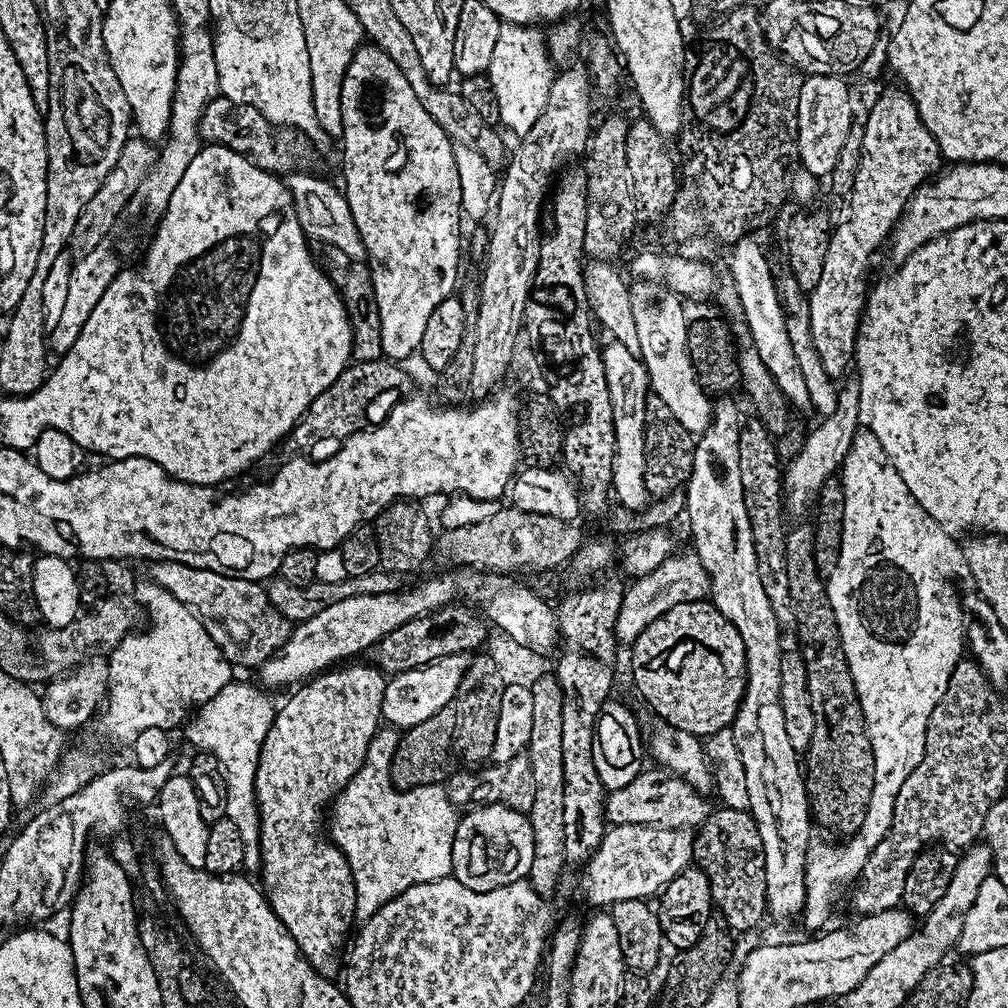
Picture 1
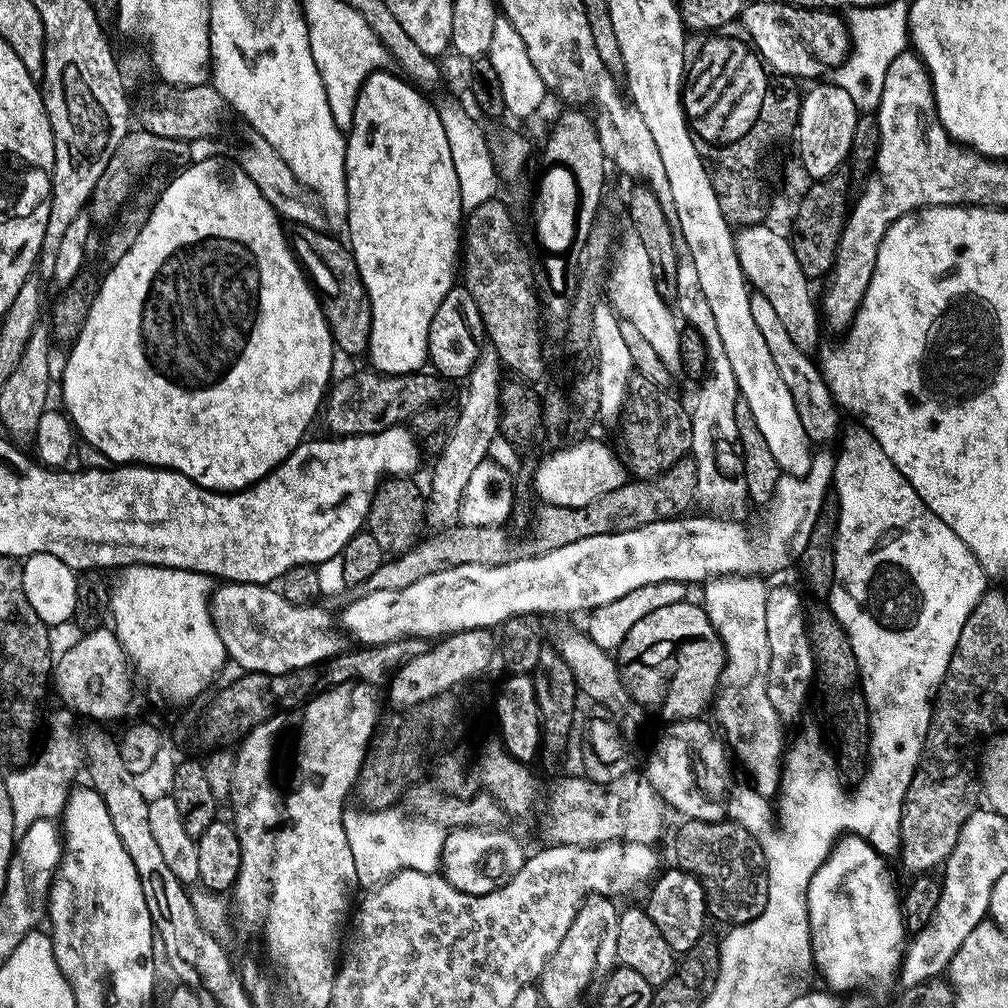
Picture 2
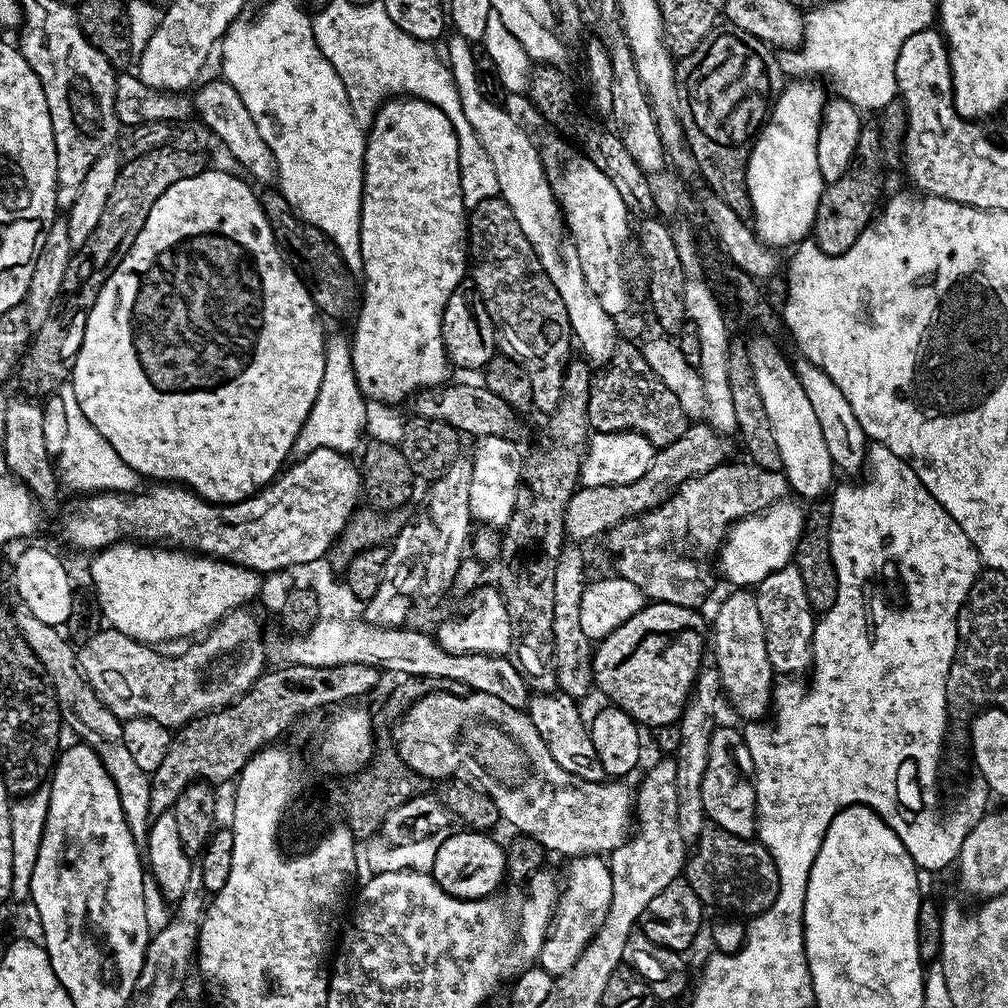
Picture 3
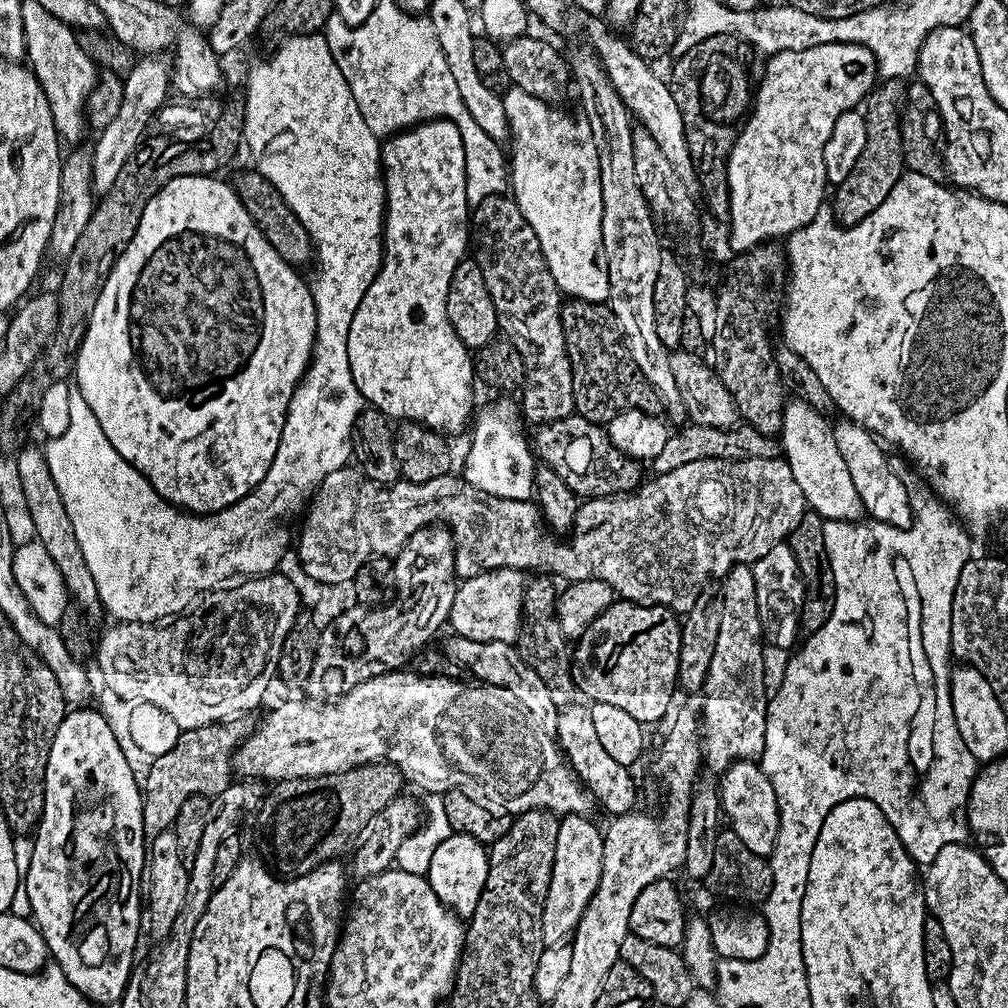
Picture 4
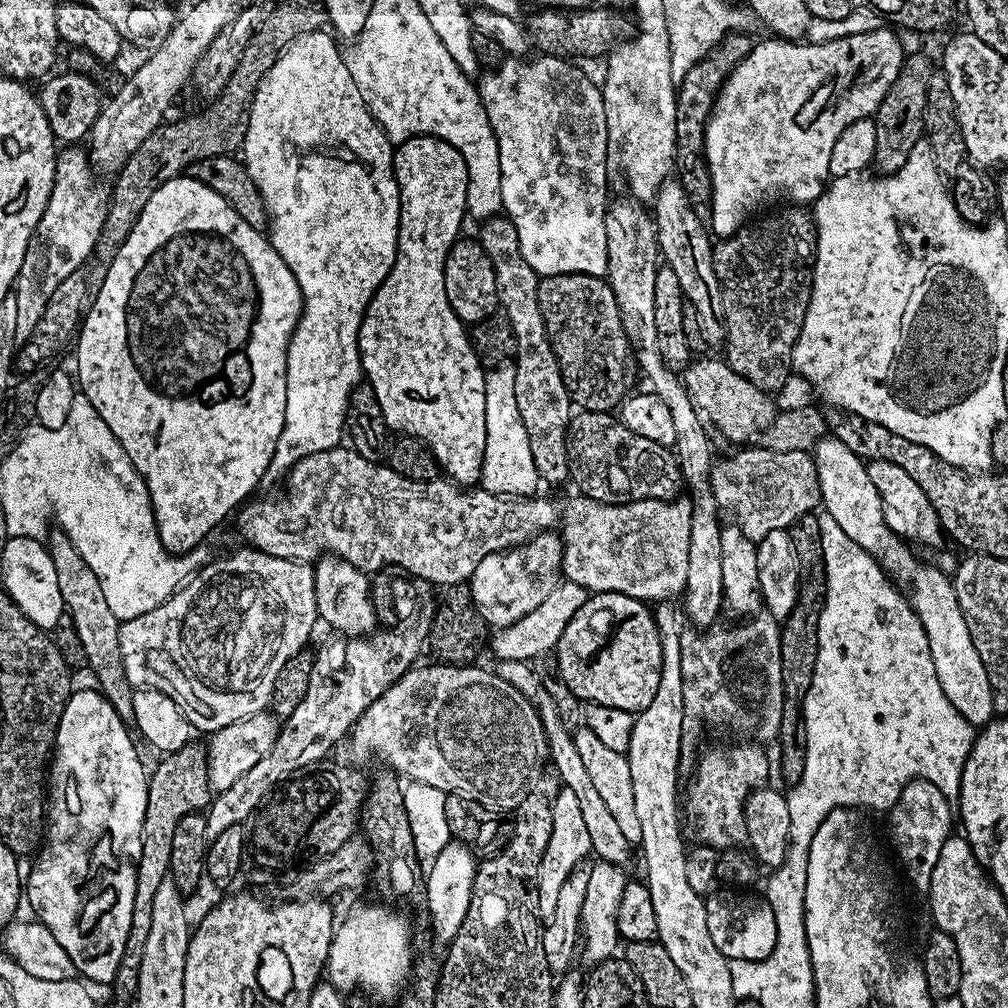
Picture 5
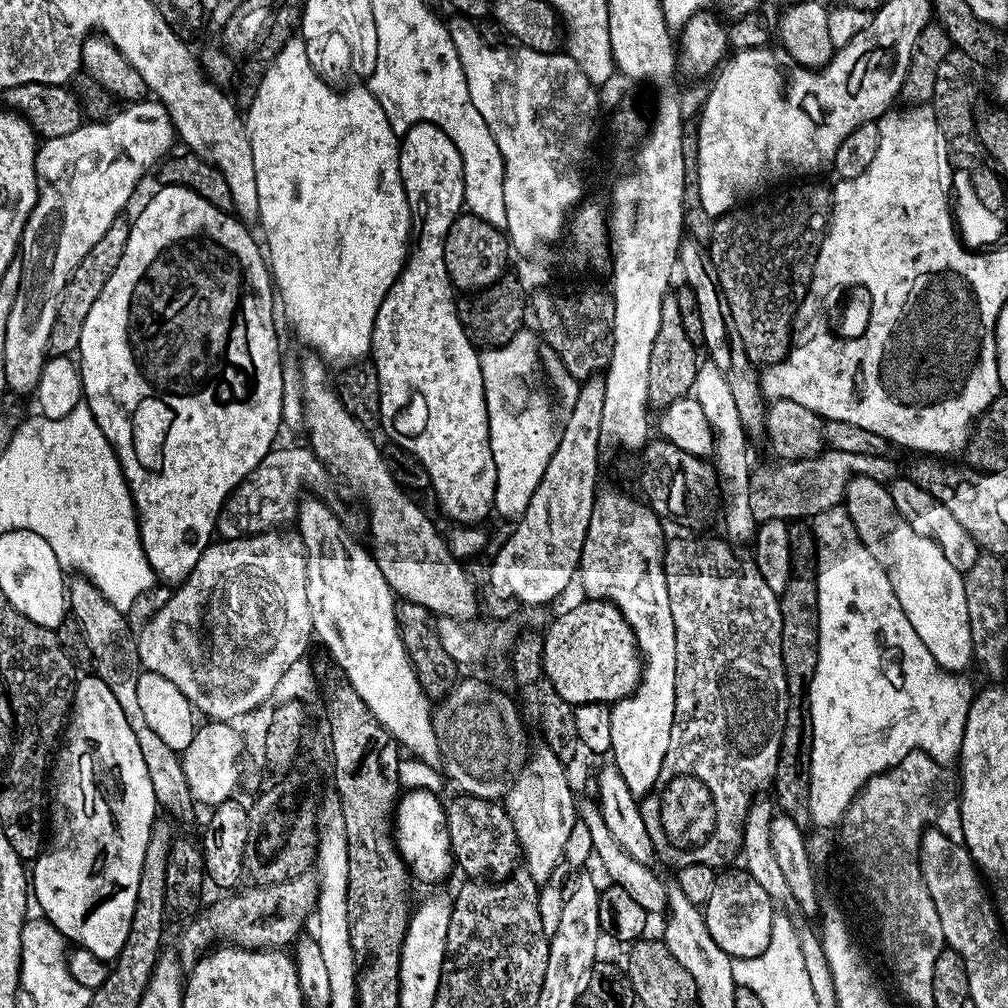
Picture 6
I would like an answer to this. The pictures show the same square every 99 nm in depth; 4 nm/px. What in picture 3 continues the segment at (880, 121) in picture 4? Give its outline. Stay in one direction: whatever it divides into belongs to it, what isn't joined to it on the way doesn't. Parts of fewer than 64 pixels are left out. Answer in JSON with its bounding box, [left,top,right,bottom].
[811,123,884,256]

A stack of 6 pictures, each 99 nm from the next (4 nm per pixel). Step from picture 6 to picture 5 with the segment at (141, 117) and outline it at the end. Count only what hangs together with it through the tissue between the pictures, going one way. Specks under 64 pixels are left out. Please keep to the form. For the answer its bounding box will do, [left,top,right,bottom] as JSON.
[14,146,109,342]

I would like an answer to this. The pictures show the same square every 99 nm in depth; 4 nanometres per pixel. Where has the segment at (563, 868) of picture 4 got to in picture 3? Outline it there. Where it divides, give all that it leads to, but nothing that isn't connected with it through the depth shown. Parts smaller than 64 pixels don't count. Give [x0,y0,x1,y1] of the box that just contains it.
[538,854,613,978]

